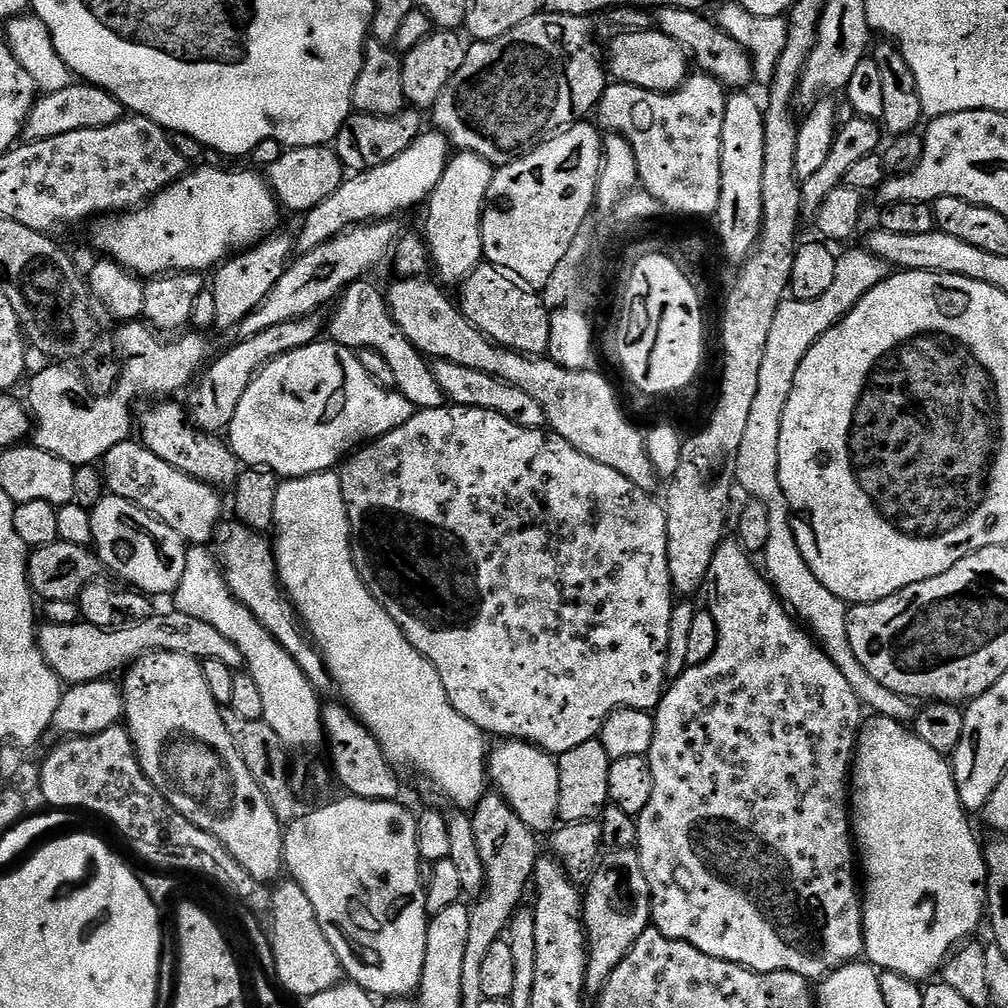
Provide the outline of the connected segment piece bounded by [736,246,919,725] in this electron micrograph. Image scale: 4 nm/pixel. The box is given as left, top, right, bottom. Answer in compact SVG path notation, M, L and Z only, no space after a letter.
M867 247L852 248L849 252L840 252L836 257L836 270L834 283L822 298L813 300L798 300L786 298L778 306L778 314L774 314L774 326L770 326L770 338L766 338L766 351L762 354L762 371L758 374L758 394L754 397L754 407L750 409L750 422L746 426L746 434L742 437L742 450L738 450L736 459L736 484L744 487L751 499L762 502L766 506L766 514L770 514L770 539L766 542L762 559L765 575L769 583L776 590L777 595L794 612L795 615L813 632L813 635L821 641L821 647L838 670L842 671L843 678L849 683L851 690L854 691L860 704L865 709L872 709L875 715L890 718L898 721L899 724L911 725L915 723L919 716L919 707L908 697L894 694L887 690L880 683L875 682L870 672L862 666L855 657L853 648L850 646L848 636L848 609L849 605L844 600L838 598L836 594L831 594L826 586L814 577L814 572L806 565L806 560L802 557L802 550L798 550L798 538L794 538L794 526L792 525L792 511L786 502L786 494L782 490L782 482L778 482L778 438L782 434L782 414L786 410L786 402L790 398L790 390L794 386L794 376L798 374L798 366L802 366L802 358L826 334L832 327L846 315L874 286L878 286L890 275L890 265L880 256L875 256L868 251Z

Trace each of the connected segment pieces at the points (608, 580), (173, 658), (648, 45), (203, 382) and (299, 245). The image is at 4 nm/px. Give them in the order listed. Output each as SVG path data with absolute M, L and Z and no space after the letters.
M459 406L421 408L413 411L410 422L398 426L398 430L390 430L390 434L379 436L378 439L355 449L343 461L338 475L342 486L342 498L346 502L348 511L348 521L352 527L352 557L358 574L363 578L366 587L372 591L376 601L390 614L390 618L398 622L408 641L436 667L438 678L442 678L442 686L446 686L446 698L450 698L450 706L454 706L454 710L458 710L458 714L462 714L466 722L474 722L474 726L478 726L480 731L489 737L500 736L498 738L507 738L509 741L524 741L535 744L544 752L559 754L566 750L574 750L574 746L582 746L582 742L597 739L604 725L604 719L618 708L637 708L646 712L659 706L666 691L666 681L669 679L668 643L670 642L670 618L674 607L674 599L672 600L674 589L668 561L668 513L665 505L655 500L657 498L655 495L634 486L634 482L618 474L618 470L610 470L610 466L602 466L602 462L594 462L594 458L586 458L586 454L570 446L566 438L557 436L551 430L523 428L494 410Z
M152 652L136 661L123 673L122 691L124 693L123 723L130 734L132 745L136 748L136 757L140 760L140 768L146 774L146 778L150 778L150 782L154 782L154 786L164 795L166 802L170 802L170 806L174 806L174 810L178 810L178 814L182 814L194 826L198 826L198 830L206 830L206 834L214 834L214 838L218 838L218 842L222 842L222 846L226 846L228 853L240 863L242 870L246 870L254 877L257 885L264 886L268 883L268 885L271 885L273 882L279 881L286 868L284 863L285 825L281 824L280 819L274 814L270 802L266 802L266 794L262 794L262 786L258 786L258 782L254 782L254 774L250 774L246 762L242 762L242 754L238 754L238 746L234 746L234 738L230 738L230 730L226 730L221 705L216 703L216 699L212 697L206 686L203 663L190 658L186 654Z
M624 30L612 40L612 45L608 48L608 60L606 56L606 68L612 72L617 81L621 84L633 84L642 90L651 92L672 92L675 88L681 88L684 81L690 75L690 57L685 52L684 47L674 38L670 38L666 33L659 30Z
M315 315L298 317L296 320L282 322L281 325L270 326L262 333L253 337L237 339L237 344L229 352L224 352L216 361L203 369L199 377L200 385L196 388L196 397L190 405L190 420L201 433L220 434L227 429L229 422L234 418L234 410L238 402L242 402L242 394L250 386L250 382L274 358L291 352L299 353L307 349L309 344L315 344L322 336L322 324L316 321Z
M439 130L421 131L417 138L398 158L390 158L382 166L374 166L365 172L349 175L314 210L304 217L304 225L300 228L300 237L294 240L295 247L301 253L314 250L326 242L330 242L347 228L355 228L358 224L371 224L378 220L391 220L399 217L399 212L408 212L425 203L429 194L438 186L438 181L446 170L450 159L450 141L445 133Z

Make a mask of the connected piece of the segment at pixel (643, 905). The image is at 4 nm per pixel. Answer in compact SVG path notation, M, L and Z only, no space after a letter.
M635 850L608 852L587 881L584 898L584 930L588 934L588 970L585 989L598 994L610 974L628 956L628 951L652 924L652 891L642 874L640 855Z

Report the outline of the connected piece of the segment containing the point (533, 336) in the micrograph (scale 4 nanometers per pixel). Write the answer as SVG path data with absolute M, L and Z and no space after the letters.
M487 262L480 263L474 271L465 278L462 285L464 297L459 297L458 307L464 316L482 334L492 339L493 344L500 344L504 348L512 348L515 352L522 352L526 356L542 356L547 353L550 342L550 308L540 301L539 291L525 286L515 276Z

